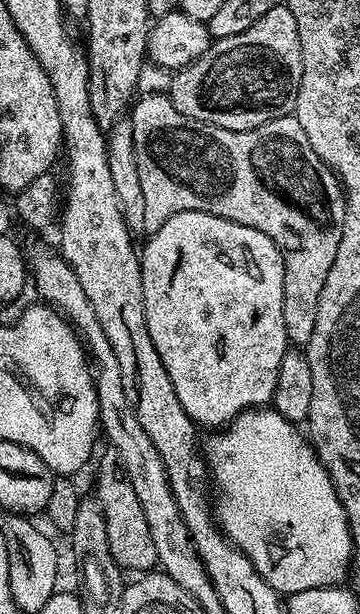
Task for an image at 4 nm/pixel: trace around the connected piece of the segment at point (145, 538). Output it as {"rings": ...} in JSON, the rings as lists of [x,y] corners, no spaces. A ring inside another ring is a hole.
{"rings":[[[106,447],[105,453],[96,461],[97,492],[95,499],[101,503],[101,509],[107,522],[107,542],[111,545],[111,558],[121,569],[129,574],[144,574],[158,567],[155,554],[155,541],[151,538],[151,530],[147,530],[147,518],[143,518],[143,506],[139,506],[139,498],[131,486],[131,478],[127,478],[127,466],[123,466],[123,458],[119,458],[117,448]]]}

